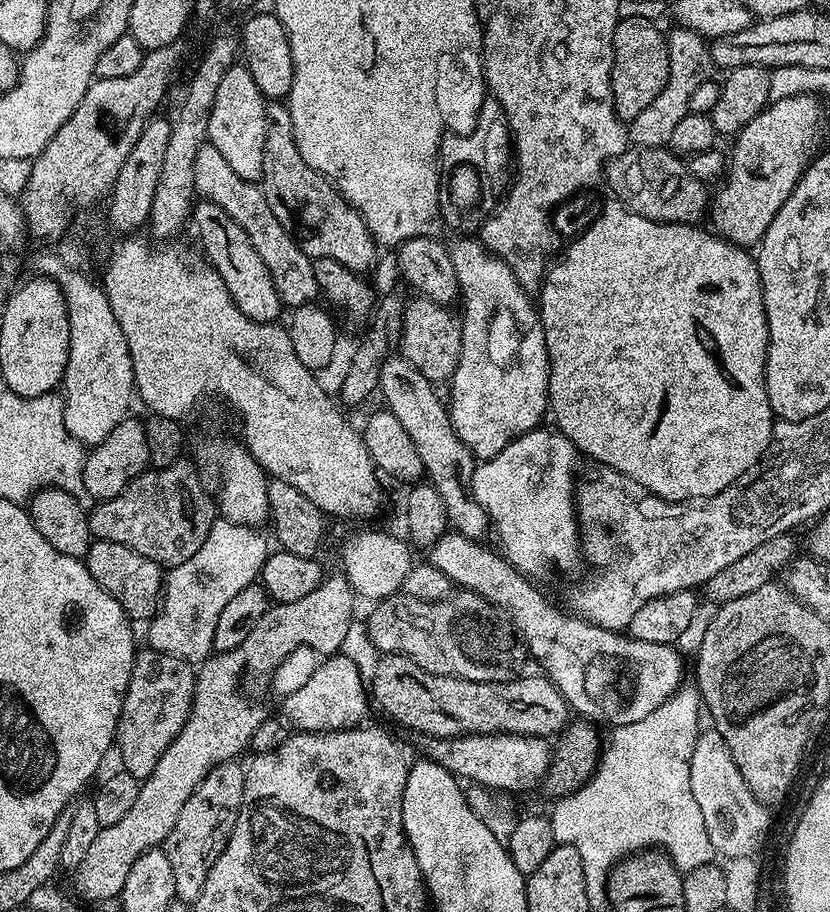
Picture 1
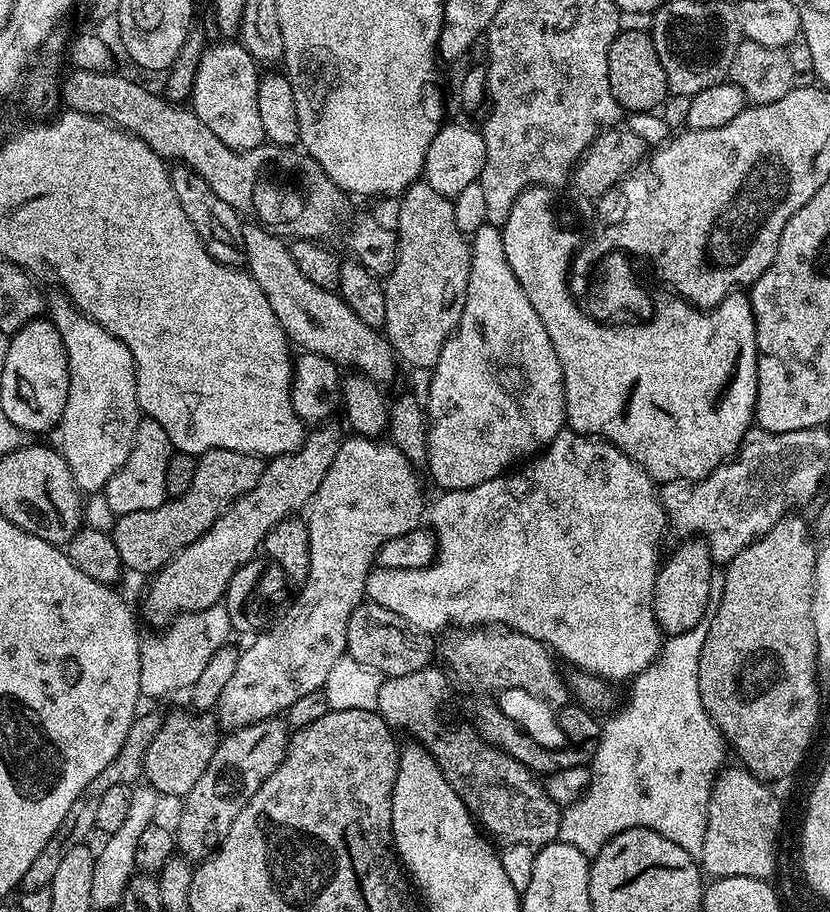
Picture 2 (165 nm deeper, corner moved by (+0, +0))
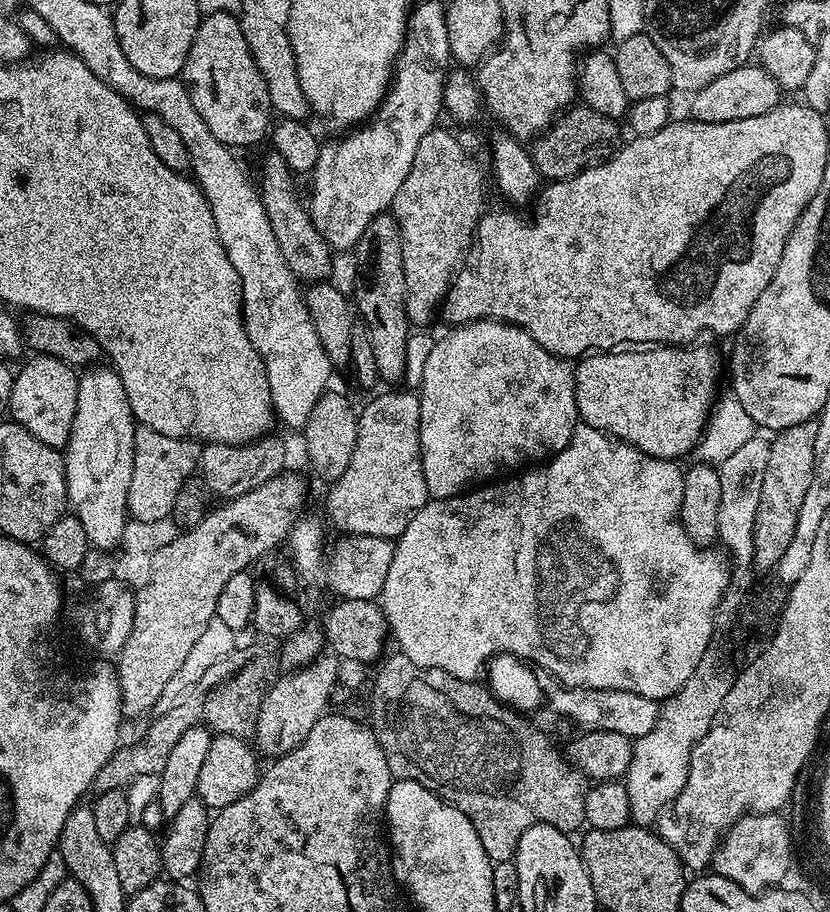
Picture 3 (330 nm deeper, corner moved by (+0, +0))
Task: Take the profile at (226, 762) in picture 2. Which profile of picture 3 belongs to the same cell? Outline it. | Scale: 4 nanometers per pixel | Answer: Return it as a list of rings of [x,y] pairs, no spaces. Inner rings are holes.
[[[321,654],[305,667],[284,674],[288,676],[282,677],[273,688],[271,685],[265,691],[254,735],[254,744],[261,757],[284,756],[297,748],[306,738],[306,734],[310,734],[314,722],[321,720],[329,711],[332,691],[341,679],[340,667],[341,661],[335,655]]]

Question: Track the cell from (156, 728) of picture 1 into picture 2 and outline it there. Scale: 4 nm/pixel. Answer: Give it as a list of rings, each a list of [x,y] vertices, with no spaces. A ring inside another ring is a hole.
[[[187,711],[165,715],[161,719],[160,729],[154,742],[150,742],[150,746],[146,746],[143,779],[146,781],[147,787],[154,789],[161,797],[177,796],[177,798],[183,798],[188,796],[190,790],[194,790],[194,782],[198,782],[198,778],[202,778],[202,774],[205,773],[206,766],[210,766],[210,758],[214,758],[214,750],[221,742],[219,735],[204,736],[204,724],[199,720],[201,717],[195,711]]]

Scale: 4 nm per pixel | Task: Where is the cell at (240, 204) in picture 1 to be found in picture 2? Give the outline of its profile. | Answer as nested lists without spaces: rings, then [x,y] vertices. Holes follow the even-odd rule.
[[[248,222],[244,224],[242,238],[247,257],[246,270],[254,282],[262,286],[266,302],[270,302],[270,310],[274,310],[289,341],[295,347],[297,344],[297,349],[322,354],[338,366],[362,372],[377,384],[388,386],[396,376],[398,365],[398,357],[388,337],[366,326],[366,322],[362,322],[362,318],[358,318],[358,314],[346,306],[339,291],[331,292],[322,286],[314,286],[314,282],[310,282],[310,278],[298,270],[291,247],[281,237],[255,222]]]

